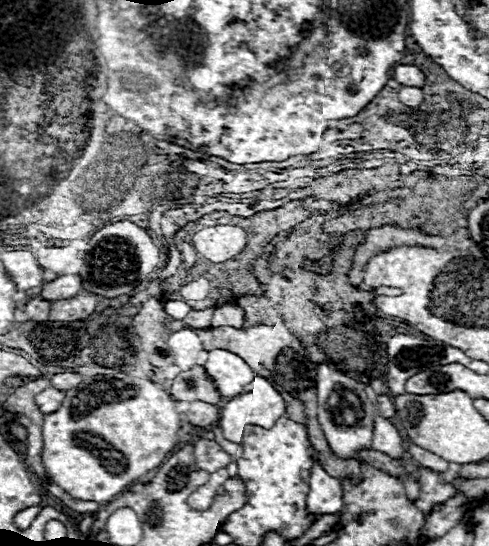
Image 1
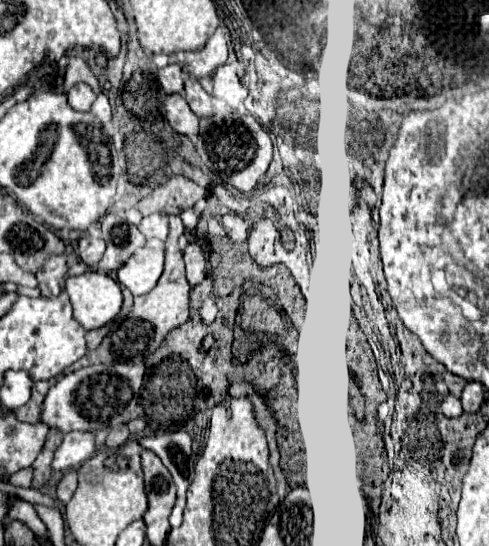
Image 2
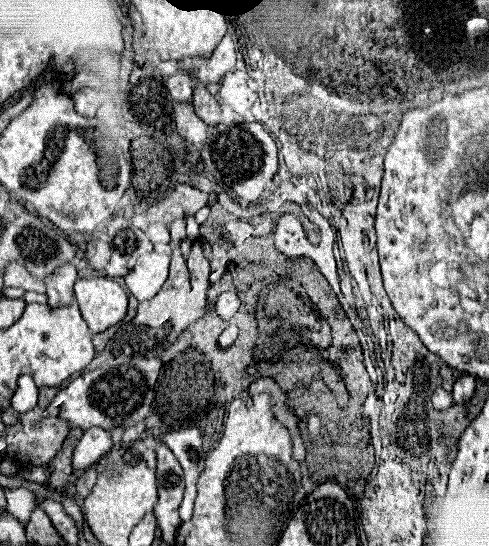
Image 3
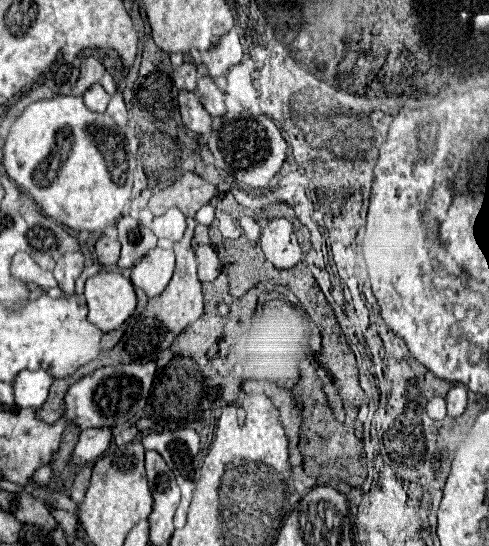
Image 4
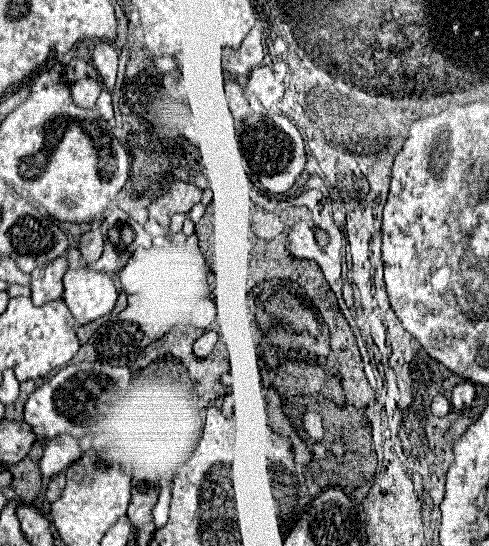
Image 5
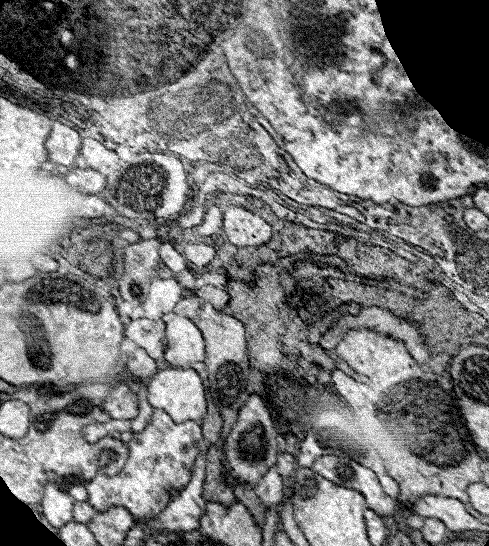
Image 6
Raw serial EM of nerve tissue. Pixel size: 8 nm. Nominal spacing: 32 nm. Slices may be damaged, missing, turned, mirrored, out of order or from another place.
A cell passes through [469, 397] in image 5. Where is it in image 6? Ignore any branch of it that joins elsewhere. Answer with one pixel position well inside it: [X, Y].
[487, 200]

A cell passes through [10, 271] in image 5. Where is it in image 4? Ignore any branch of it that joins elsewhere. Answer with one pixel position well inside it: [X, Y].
[23, 267]

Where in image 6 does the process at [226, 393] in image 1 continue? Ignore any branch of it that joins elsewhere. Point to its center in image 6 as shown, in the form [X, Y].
[186, 344]

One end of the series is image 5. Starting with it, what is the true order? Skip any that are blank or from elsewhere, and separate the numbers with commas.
5, 3, 2, 4, 1, 6

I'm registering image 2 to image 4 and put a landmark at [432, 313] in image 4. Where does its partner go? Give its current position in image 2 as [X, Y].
[443, 313]

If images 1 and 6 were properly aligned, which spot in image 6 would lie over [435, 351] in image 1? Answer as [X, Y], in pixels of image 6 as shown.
[359, 447]

